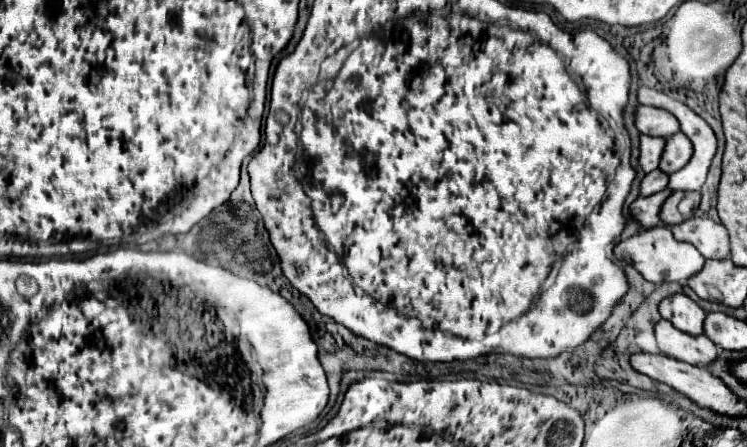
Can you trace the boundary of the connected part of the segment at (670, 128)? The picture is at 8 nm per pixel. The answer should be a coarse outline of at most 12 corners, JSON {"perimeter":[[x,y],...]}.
{"perimeter":[[639,106],[635,124],[647,136],[669,138],[681,130],[671,112]]}

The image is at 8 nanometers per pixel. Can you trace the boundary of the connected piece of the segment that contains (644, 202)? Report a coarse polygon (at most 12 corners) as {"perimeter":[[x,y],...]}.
{"perimeter":[[665,188],[637,198],[631,214],[645,228],[661,222],[661,206],[673,194]]}

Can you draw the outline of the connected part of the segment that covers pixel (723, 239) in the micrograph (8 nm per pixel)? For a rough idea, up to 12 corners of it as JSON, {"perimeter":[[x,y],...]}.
{"perimeter":[[709,218],[673,226],[707,260],[729,258],[729,234]]}

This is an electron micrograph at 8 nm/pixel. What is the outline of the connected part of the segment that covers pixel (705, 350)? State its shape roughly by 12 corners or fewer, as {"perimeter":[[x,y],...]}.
{"perimeter":[[661,320],[655,336],[661,352],[691,366],[717,360],[707,336],[691,338]]}

